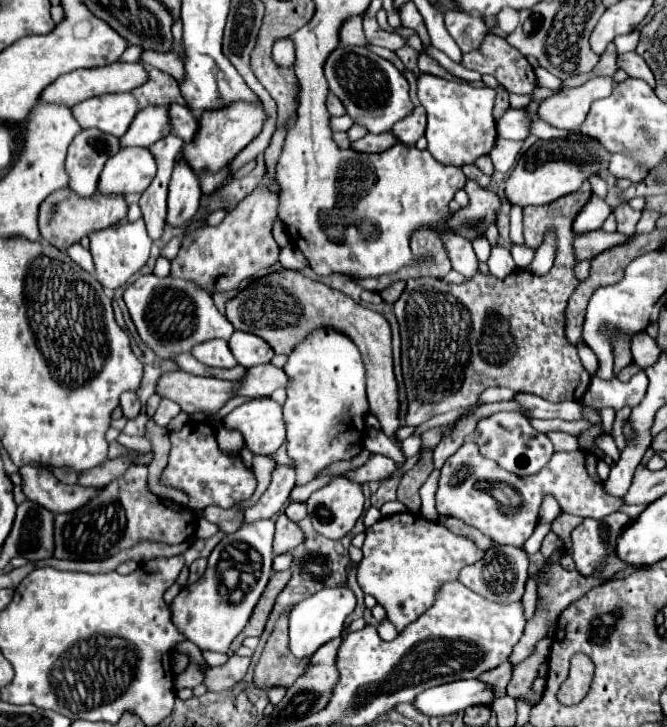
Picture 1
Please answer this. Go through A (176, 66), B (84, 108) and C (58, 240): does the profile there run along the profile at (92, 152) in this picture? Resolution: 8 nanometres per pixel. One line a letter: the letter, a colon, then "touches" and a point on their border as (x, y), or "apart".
A: apart
B: touches (101, 131)
C: touches (78, 195)

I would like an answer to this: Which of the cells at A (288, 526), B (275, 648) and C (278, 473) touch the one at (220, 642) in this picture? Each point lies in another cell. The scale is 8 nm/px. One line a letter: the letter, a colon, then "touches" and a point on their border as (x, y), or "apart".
A: touches (273, 540)
B: apart
C: touches (256, 521)

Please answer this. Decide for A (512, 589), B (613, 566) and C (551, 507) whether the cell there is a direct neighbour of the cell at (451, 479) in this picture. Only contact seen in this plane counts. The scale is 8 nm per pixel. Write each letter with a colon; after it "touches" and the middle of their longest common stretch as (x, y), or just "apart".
A: touches (508, 544)
B: touches (601, 518)
C: touches (542, 501)

